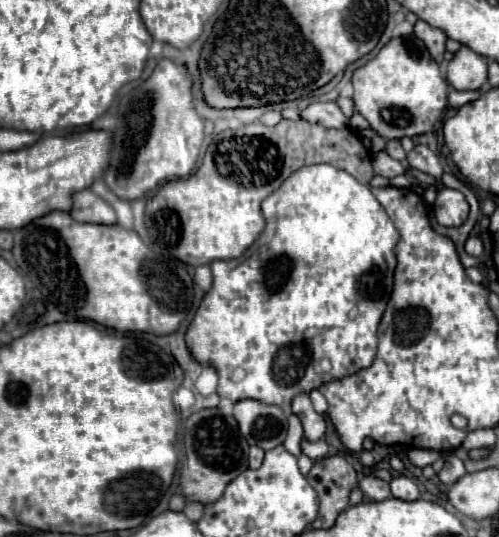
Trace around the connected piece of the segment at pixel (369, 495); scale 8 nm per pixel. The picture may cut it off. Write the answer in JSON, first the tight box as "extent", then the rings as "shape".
{"extent":[360,475,390,501],"shape":[[[366,475],[360,481],[360,489],[364,491],[366,499],[372,499],[372,501],[384,501],[390,497],[390,485],[374,475]]]}

